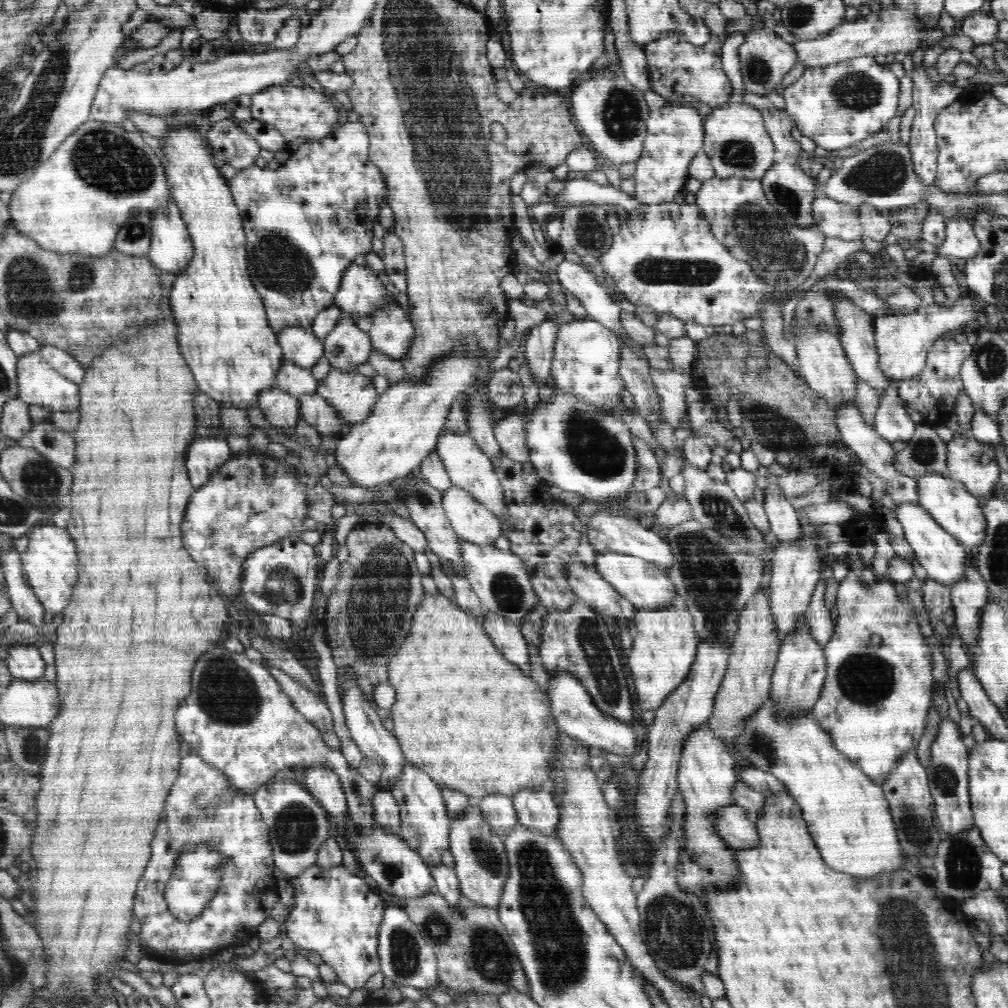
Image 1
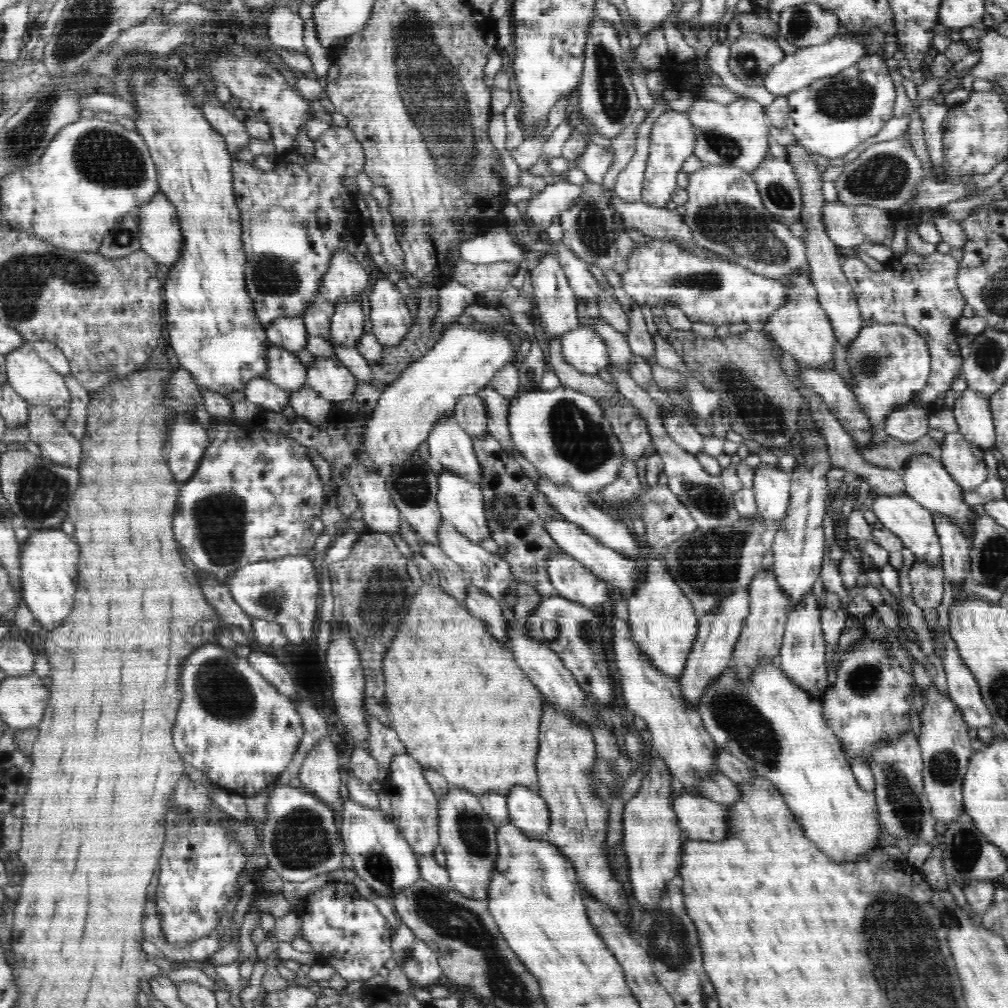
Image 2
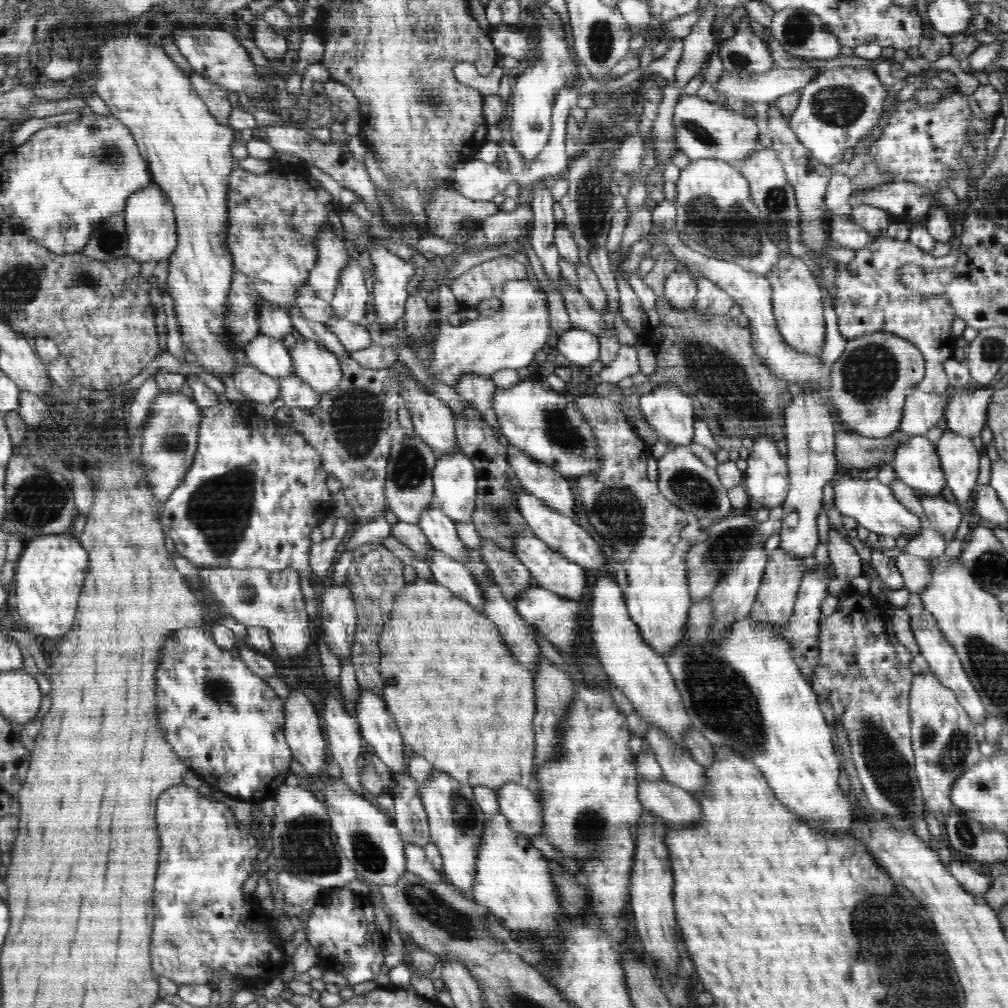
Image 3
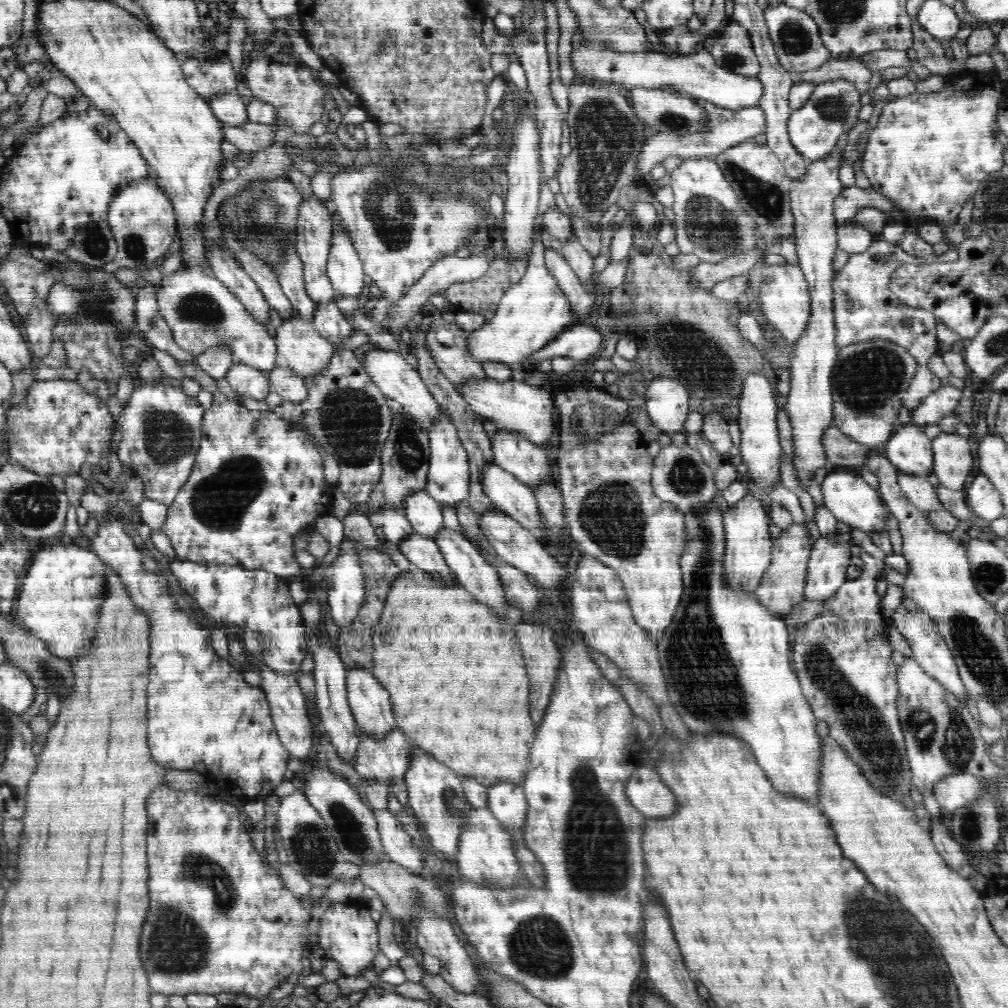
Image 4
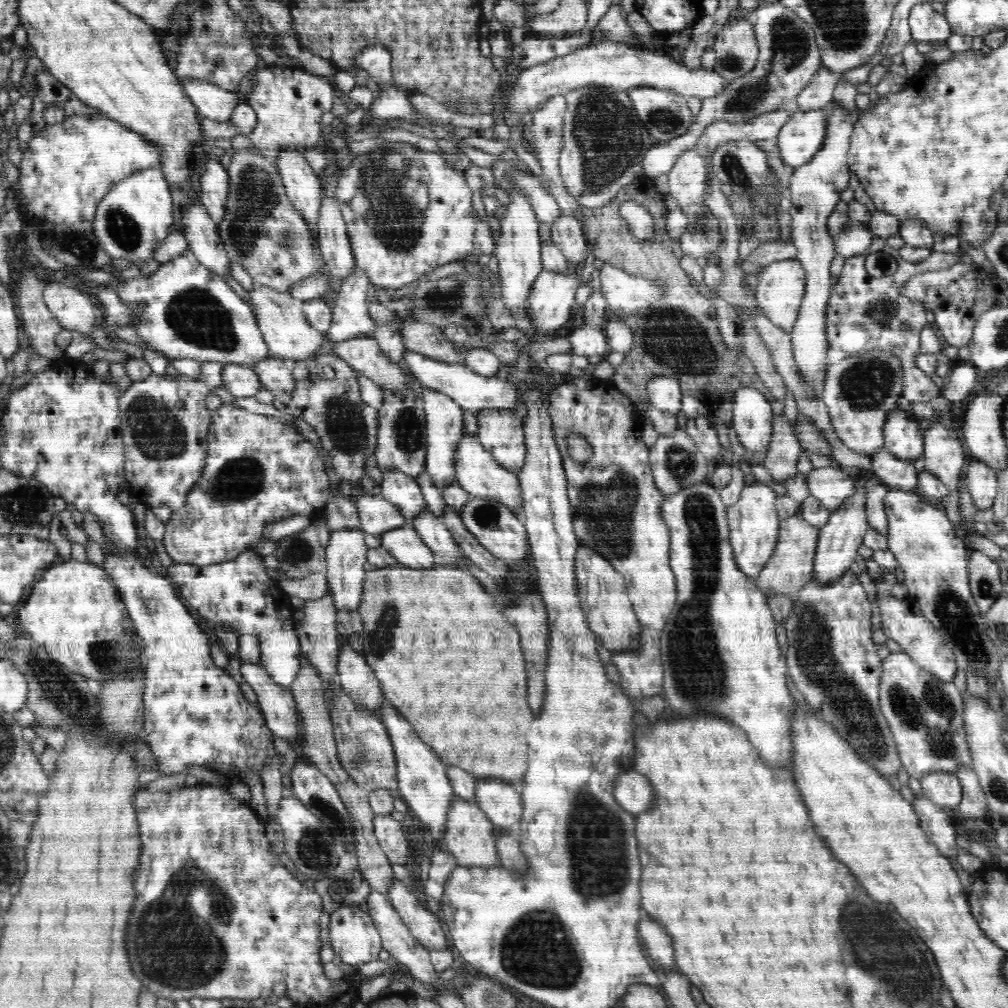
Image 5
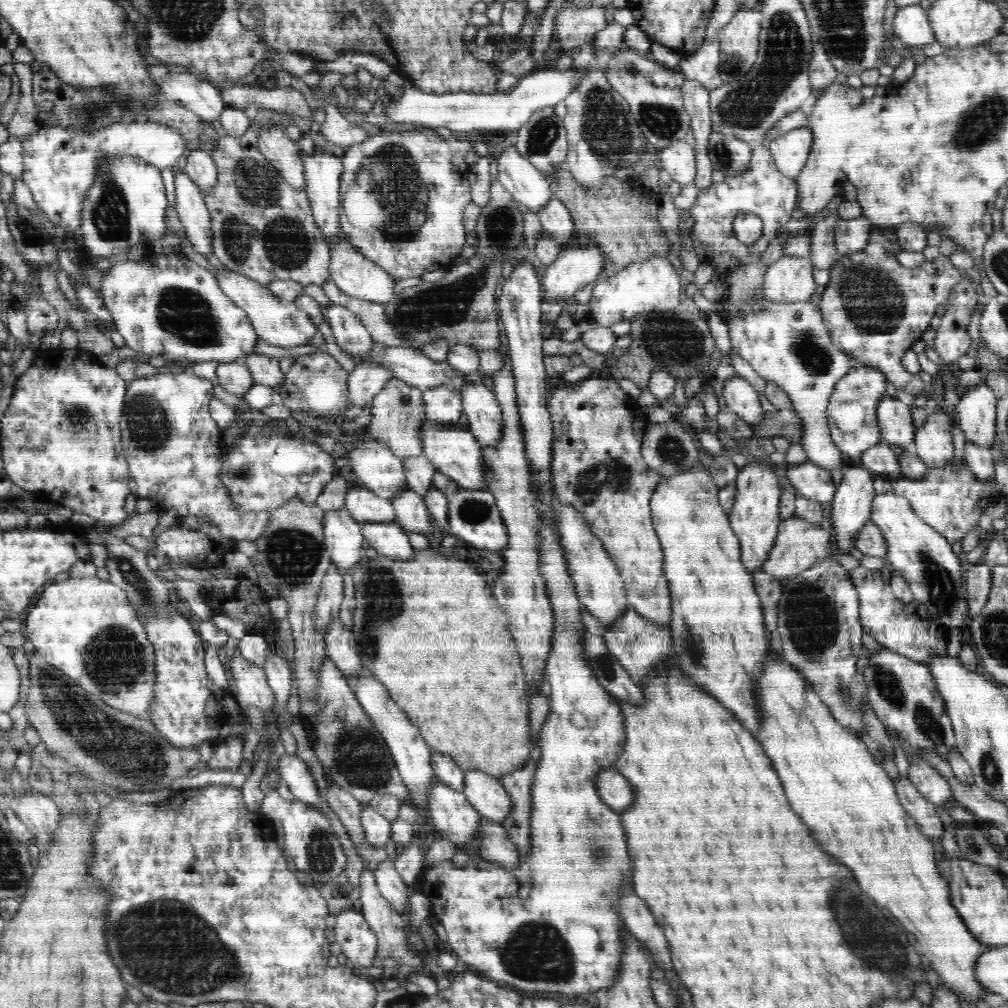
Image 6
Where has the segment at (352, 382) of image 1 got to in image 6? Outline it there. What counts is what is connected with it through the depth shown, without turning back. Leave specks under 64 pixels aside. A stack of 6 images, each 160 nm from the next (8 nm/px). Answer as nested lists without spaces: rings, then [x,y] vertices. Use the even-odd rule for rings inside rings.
[[[218,269],[214,275],[223,293],[247,314],[260,340],[265,340],[272,346],[292,348],[307,344],[314,338],[314,334],[319,332],[318,321],[300,310],[294,301],[276,296],[266,285],[227,269]]]

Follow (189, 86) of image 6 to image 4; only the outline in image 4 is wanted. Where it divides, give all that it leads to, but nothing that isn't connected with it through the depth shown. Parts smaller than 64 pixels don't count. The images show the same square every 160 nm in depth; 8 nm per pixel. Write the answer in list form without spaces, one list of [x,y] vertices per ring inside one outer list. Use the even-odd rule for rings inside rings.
[[[236,91],[220,94],[207,102],[218,120],[230,126],[242,126],[247,120],[247,102]]]

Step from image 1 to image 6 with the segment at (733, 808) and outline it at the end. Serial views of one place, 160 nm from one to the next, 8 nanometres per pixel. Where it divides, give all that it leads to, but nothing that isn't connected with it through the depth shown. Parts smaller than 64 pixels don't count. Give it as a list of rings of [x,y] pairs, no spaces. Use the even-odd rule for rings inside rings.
[[[612,766],[595,774],[595,785],[600,800],[612,810],[624,811],[634,802],[631,782]]]

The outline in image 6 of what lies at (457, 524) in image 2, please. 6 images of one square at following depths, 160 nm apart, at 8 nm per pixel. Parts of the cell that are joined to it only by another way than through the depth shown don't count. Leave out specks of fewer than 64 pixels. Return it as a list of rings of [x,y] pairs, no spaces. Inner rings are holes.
[[[448,385],[430,387],[423,391],[422,402],[426,406],[426,419],[442,423],[443,426],[459,426],[458,418],[463,411],[461,391],[456,391]]]

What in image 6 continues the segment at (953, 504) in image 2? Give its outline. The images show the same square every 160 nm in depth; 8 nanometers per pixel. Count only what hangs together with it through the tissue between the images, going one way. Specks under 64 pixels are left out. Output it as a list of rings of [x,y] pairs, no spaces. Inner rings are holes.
[[[886,394],[877,406],[877,421],[882,441],[910,449],[916,434],[910,406]]]

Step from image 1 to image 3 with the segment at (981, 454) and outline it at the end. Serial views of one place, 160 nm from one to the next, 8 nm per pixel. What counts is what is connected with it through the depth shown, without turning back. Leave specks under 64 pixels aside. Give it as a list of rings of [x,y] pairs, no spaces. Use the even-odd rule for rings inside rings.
[[[945,431],[935,445],[946,486],[954,493],[958,506],[964,508],[977,486],[980,456],[972,439],[960,434]]]

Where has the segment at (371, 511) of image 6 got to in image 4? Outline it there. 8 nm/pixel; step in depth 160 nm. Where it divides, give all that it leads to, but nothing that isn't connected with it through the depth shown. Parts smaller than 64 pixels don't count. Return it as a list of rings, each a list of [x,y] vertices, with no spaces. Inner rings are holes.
[[[387,504],[376,512],[366,511],[371,525],[380,528],[385,534],[385,540],[399,544],[409,534],[414,533],[411,522],[406,518],[406,514],[401,510],[392,508],[392,504]]]

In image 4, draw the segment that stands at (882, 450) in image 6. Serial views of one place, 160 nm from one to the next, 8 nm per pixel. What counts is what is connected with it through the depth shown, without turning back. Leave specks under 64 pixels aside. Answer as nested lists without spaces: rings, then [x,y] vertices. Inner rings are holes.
[[[899,472],[898,485],[908,500],[919,510],[926,512],[944,510],[944,505],[938,500],[936,487],[925,478]]]

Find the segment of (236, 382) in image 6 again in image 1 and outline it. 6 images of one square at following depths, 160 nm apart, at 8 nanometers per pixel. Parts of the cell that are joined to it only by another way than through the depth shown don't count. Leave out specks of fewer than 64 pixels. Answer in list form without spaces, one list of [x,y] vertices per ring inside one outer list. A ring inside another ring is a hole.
[[[276,388],[266,389],[260,392],[257,406],[270,425],[284,434],[294,434],[296,423],[301,420],[297,396]]]

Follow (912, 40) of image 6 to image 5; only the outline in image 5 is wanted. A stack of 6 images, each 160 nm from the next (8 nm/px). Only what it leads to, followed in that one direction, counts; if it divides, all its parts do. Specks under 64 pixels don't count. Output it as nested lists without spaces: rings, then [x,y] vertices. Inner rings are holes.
[[[930,1],[916,4],[912,8],[908,25],[910,26],[912,39],[916,44],[919,42],[929,44],[945,42],[946,38],[952,35],[946,17],[935,12]]]

